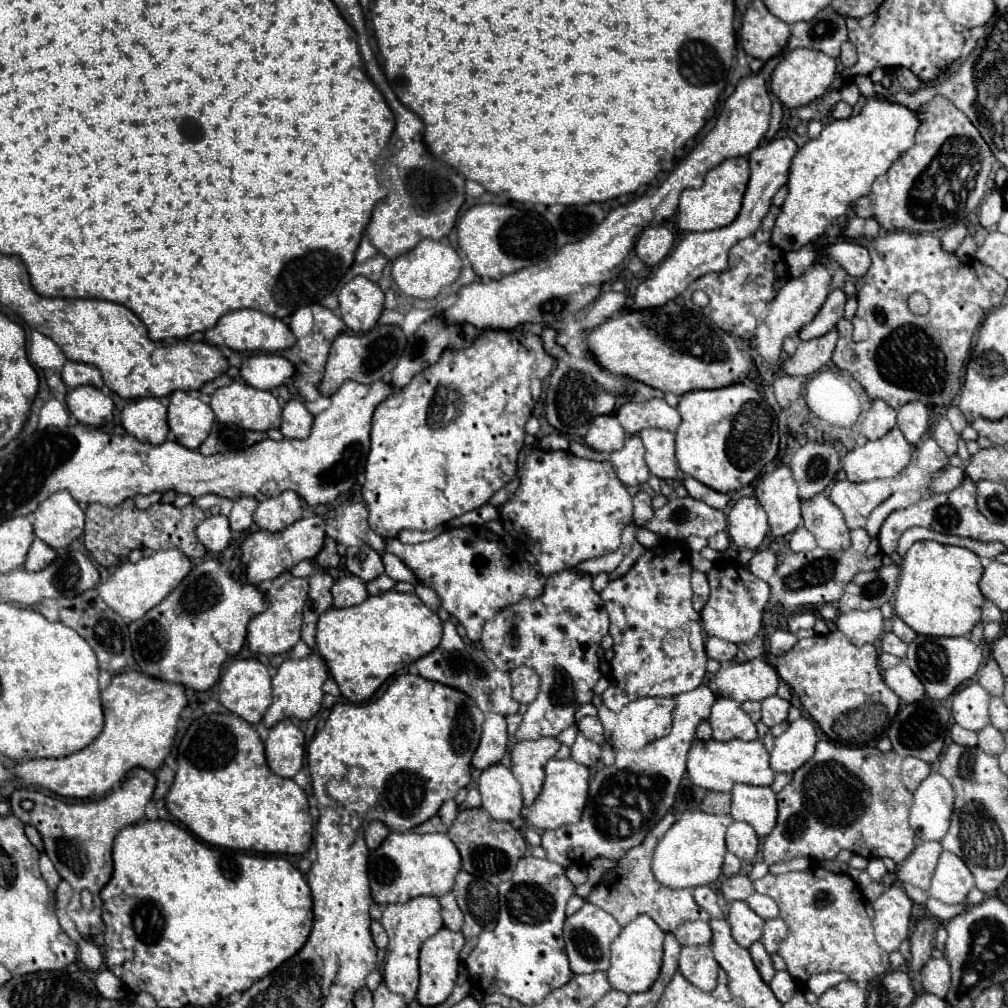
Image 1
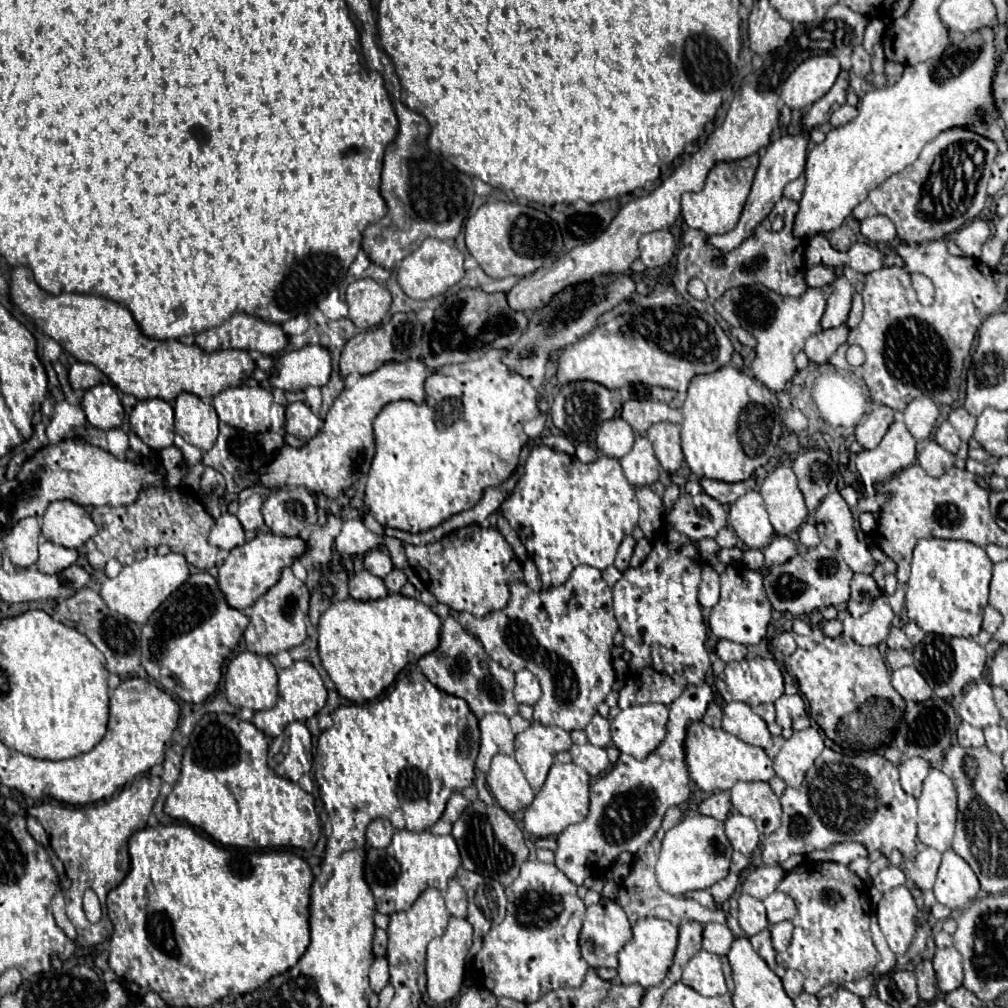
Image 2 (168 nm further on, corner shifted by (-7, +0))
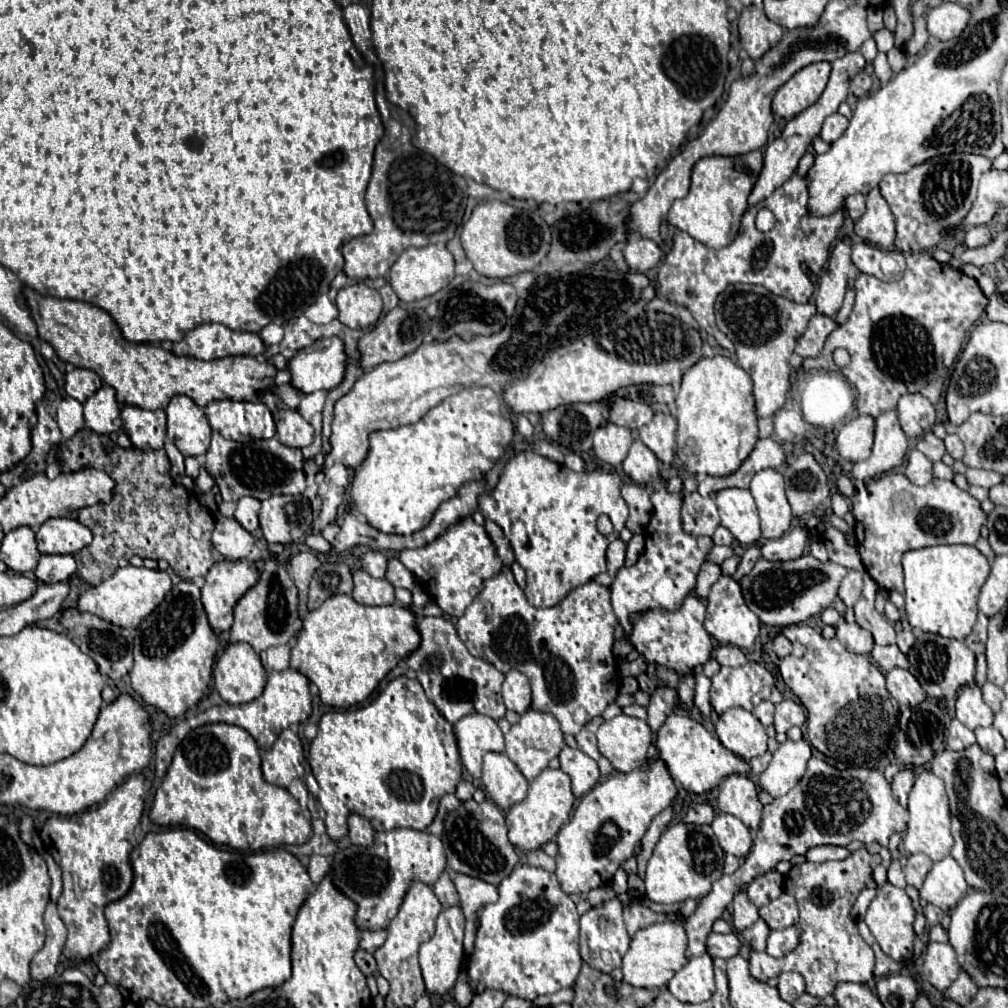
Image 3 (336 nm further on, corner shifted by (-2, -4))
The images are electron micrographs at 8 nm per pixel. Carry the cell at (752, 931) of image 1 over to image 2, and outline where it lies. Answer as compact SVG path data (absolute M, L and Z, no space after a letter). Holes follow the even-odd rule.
M742 893L738 897L738 905L740 905L738 907L738 921L740 921L742 931L748 937L754 937L756 933L770 927L768 919L766 919L766 909L764 909L760 899L754 899L754 897Z

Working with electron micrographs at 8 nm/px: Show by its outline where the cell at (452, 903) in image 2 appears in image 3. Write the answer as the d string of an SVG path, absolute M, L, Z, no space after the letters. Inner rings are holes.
M443 871L441 877L435 881L433 885L433 891L437 895L437 899L441 901L443 907L453 907L453 905L459 905L459 895L455 891L455 885L451 881L451 875L449 871Z

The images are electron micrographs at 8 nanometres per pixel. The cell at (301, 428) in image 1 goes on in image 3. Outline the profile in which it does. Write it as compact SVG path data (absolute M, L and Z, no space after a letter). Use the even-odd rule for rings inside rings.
M281 409L275 415L277 439L287 447L307 447L313 443L313 427L293 409Z

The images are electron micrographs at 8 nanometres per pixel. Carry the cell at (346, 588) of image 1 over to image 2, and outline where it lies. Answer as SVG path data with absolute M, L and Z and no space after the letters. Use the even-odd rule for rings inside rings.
M362 571L350 579L350 597L352 599L372 601L372 599L380 599L386 595L388 595L388 589L386 589L384 581L368 571Z

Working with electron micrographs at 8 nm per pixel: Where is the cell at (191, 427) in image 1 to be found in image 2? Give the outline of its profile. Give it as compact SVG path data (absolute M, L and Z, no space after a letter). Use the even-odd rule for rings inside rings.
M180 393L174 403L176 433L190 445L208 451L218 437L218 415L214 407L192 393Z

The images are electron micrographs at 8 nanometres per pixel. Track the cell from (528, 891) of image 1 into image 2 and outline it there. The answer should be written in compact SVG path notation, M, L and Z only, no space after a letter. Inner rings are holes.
M524 861L516 881L510 887L506 887L506 897L506 919L484 937L484 945L474 959L474 967L484 977L484 987L496 999L510 997L522 1003L534 1003L546 993L560 987L580 987L588 971L588 963L582 959L578 949L578 933L582 927L586 907L576 895L576 885L554 863Z

